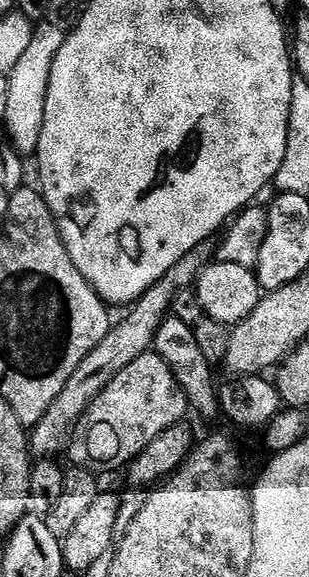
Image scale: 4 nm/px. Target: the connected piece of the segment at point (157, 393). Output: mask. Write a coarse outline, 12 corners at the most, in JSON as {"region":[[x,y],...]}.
{"region":[[142,354],[75,424],[65,451],[92,472],[126,467],[182,423],[169,364]]}

